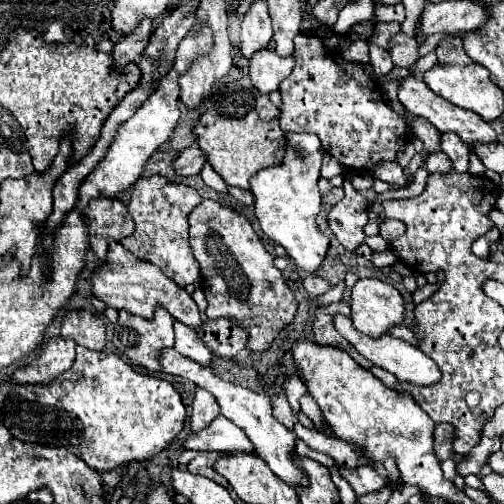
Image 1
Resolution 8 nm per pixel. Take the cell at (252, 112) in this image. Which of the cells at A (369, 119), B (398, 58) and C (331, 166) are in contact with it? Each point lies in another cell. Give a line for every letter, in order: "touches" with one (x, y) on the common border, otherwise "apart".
A: touches (278, 120)
B: apart
C: apart

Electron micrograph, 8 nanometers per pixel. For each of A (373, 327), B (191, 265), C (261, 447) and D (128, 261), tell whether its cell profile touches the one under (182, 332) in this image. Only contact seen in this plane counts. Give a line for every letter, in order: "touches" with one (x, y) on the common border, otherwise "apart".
A: apart
B: apart
C: touches (189, 358)
D: touches (185, 324)

